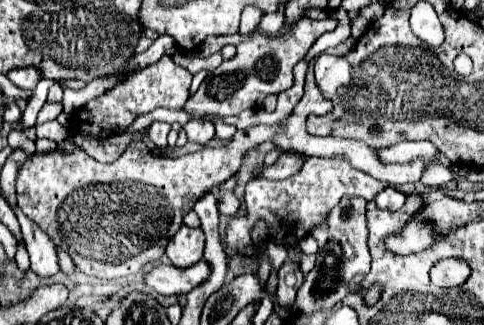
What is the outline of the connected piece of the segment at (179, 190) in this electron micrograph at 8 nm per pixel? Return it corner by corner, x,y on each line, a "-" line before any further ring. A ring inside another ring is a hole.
311,61
307,69
305,95
295,105
293,113
276,125
239,129
225,147
205,147
195,153
167,159
151,155
145,143
131,141
129,149
113,163
99,163
85,151
75,151
71,155
61,151
30,155
19,169
16,180
19,209
29,219
39,223
39,227
59,249
71,255
79,271
99,279
119,279
141,273
145,265
159,261
169,239
183,225
183,217
193,207
195,199
211,189
217,189
219,183
229,179
239,169
245,151
267,139
284,150
303,151
305,155
343,157
351,163
351,167
361,169
379,181
387,181
389,185
419,181
419,175
425,167
425,163
419,159
405,165
383,163
379,155
363,141
309,135
305,129
307,115
325,113
331,109
333,101
321,95
315,83
-
61,205
63,219
59,219

